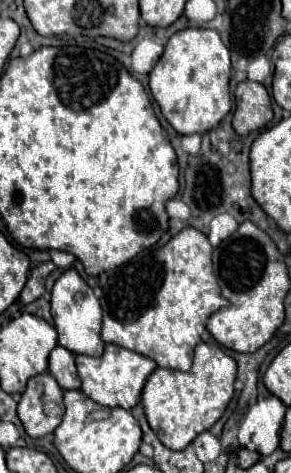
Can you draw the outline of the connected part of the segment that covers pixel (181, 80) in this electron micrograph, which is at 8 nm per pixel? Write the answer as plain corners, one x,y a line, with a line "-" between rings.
184,28
172,34
162,58
150,72
150,92
178,134
204,134
230,112
230,68
230,52
216,30

